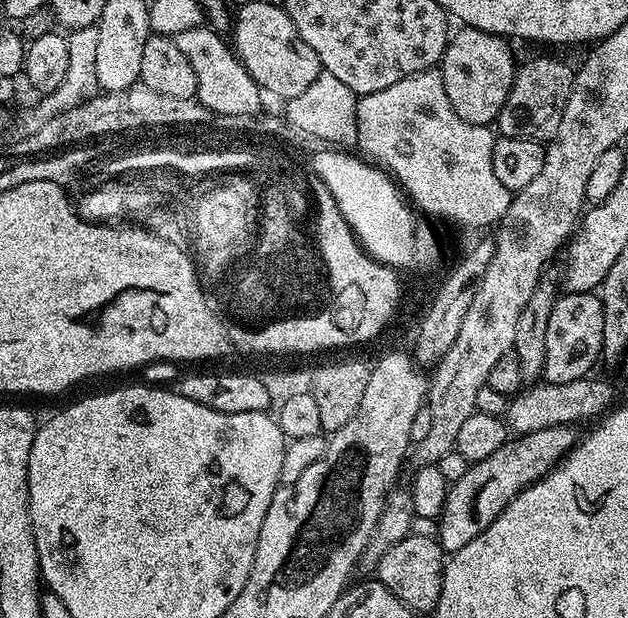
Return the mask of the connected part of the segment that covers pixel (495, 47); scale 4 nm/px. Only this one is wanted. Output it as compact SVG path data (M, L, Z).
M465 26L458 34L456 31L445 45L439 63L443 88L447 88L447 100L451 100L451 108L455 108L455 112L459 112L467 124L489 126L496 123L515 73L515 61L508 45L510 43L502 35L477 30L474 26Z

